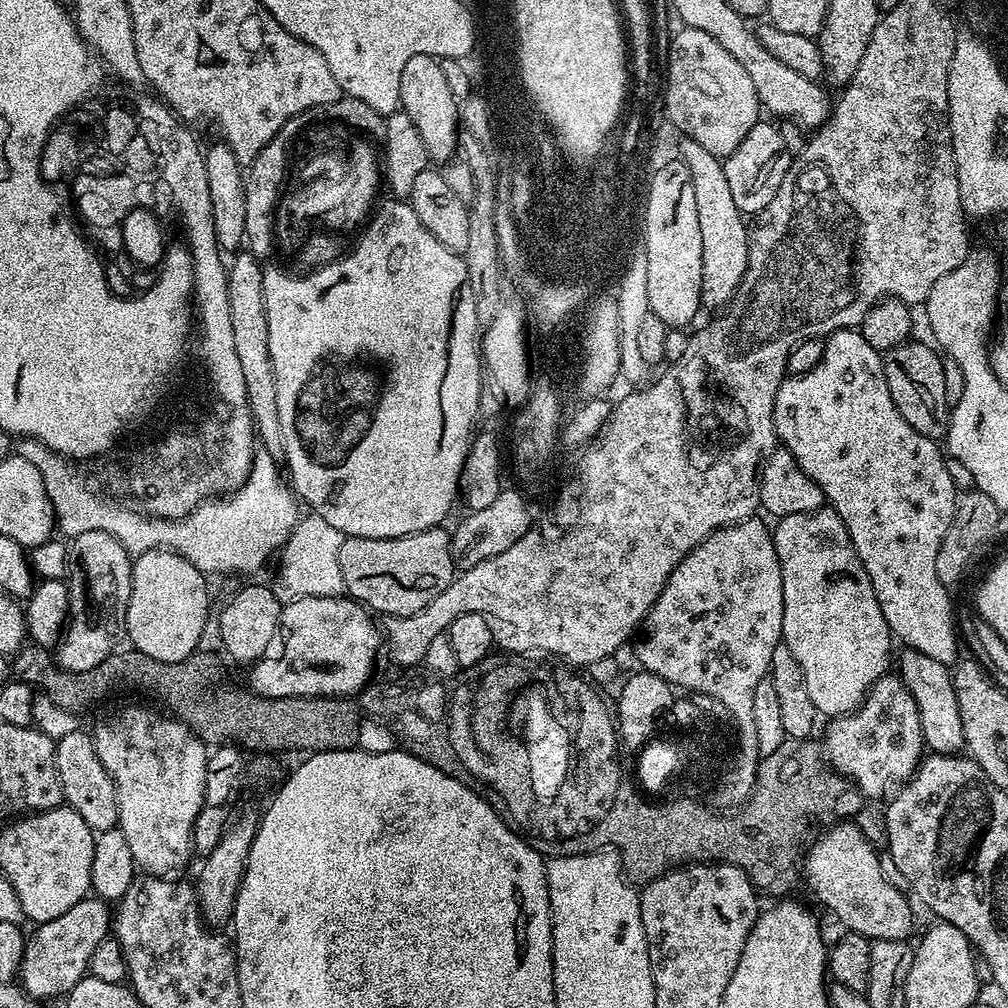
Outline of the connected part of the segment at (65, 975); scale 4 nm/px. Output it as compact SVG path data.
M99 898L79 900L66 910L66 914L58 914L58 918L45 924L36 924L25 939L24 957L20 963L18 980L24 991L40 1002L67 994L88 972L90 954L94 954L98 942L110 934L113 924L109 905Z

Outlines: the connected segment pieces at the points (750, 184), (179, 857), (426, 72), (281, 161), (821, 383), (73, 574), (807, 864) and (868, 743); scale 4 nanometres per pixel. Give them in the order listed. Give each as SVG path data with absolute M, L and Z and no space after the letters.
M761 122L755 124L738 142L738 148L734 154L723 157L726 179L738 210L745 214L761 212L763 208L770 206L770 198L778 194L778 186L782 186L782 178L786 178L788 167L792 165L793 157L788 151L786 142L782 142L782 134L774 123Z
M124 708L106 717L96 729L91 729L90 735L102 766L106 766L116 784L118 827L122 834L126 834L126 842L130 842L137 869L148 874L168 874L171 868L182 867L194 856L192 827L198 814L206 807L204 791L210 752L204 741L197 738L183 722L152 708Z
M415 56L406 62L406 66L402 66L400 108L406 114L410 114L410 122L418 126L418 134L422 134L422 142L433 161L451 161L452 151L457 151L456 106L458 100L446 84L446 77L442 74L442 66L437 57Z
M303 112L287 120L282 126L282 130L278 130L278 134L274 134L274 138L270 138L270 142L266 142L264 149L253 158L251 164L247 165L244 173L244 189L246 190L246 234L244 235L244 244L247 251L251 252L261 262L267 261L267 256L272 252L272 244L274 248L274 241L276 240L276 206L280 202L280 197L288 179L290 153L293 151L294 141L311 125L308 123L311 122L312 118L314 118L312 112Z
M843 328L832 333L824 340L822 362L818 362L818 366L814 366L814 370L801 376L789 375L782 382L782 386L778 386L778 398L774 398L774 426L777 441L787 448L790 454L794 454L798 466L802 466L802 470L806 470L808 477L822 490L825 501L844 519L846 530L854 542L854 550L858 550L858 558L862 558L862 566L866 566L866 574L870 574L870 582L874 586L878 606L882 606L882 618L886 618L888 629L892 631L893 637L899 643L901 640L904 648L918 650L922 654L928 655L929 658L934 658L934 662L942 662L949 666L955 665L958 660L958 655L956 656L958 620L955 615L952 617L952 600L948 597L950 588L938 578L938 570L934 570L934 558L938 558L938 546L941 538L946 534L946 530L950 530L958 490L950 478L948 462L941 445L928 436L918 434L918 430L914 430L914 426L910 426L910 422L906 422L906 418L902 418L902 414L898 414L898 410L894 406L894 398L890 398L890 386L886 386L883 355L876 352L874 346L870 346L870 342L866 342L866 338L857 329Z
M86 530L70 544L68 586L68 619L60 643L54 649L54 659L71 672L94 670L103 660L117 651L116 644L126 636L128 607L132 593L133 557L110 534L102 530Z
M836 822L825 828L817 840L815 837L807 845L802 857L802 876L813 894L844 923L847 931L867 936L869 941L908 940L912 932L909 897L886 882L880 852L872 849L856 822Z
M886 674L874 682L853 712L835 717L824 732L822 747L833 772L852 781L865 797L888 798L907 784L926 752L918 706L899 675Z

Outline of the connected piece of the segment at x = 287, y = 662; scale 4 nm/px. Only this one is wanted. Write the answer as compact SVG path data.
M343 595L334 597L302 597L297 600L285 603L280 609L280 626L279 635L284 636L284 645L280 648L280 657L275 660L272 654L265 654L251 665L252 673L246 681L247 687L258 693L259 696L265 696L273 700L274 698L286 698L287 696L334 696L337 698L352 698L364 691L366 685L373 679L372 667L376 664L376 651L382 648L382 632L374 621L373 613L365 608L363 604L351 599L345 598Z

